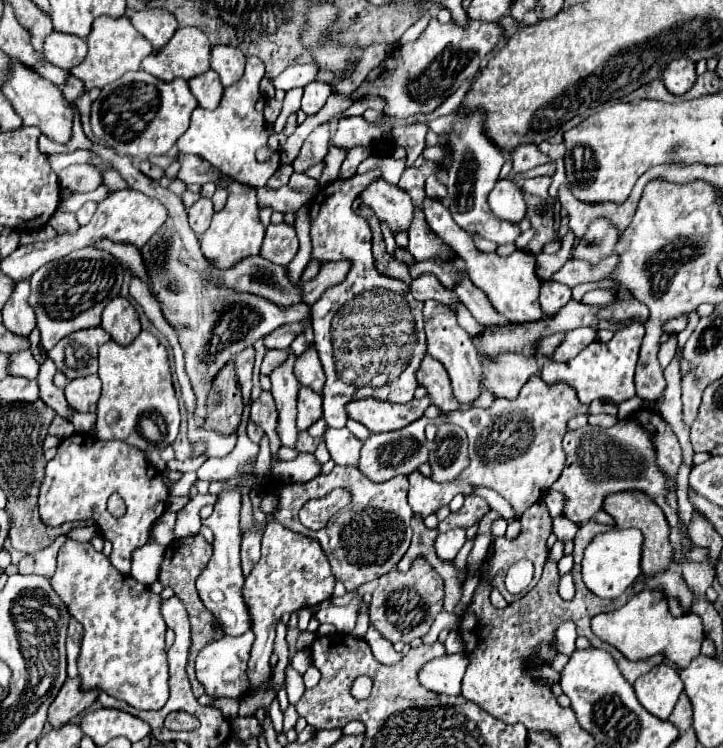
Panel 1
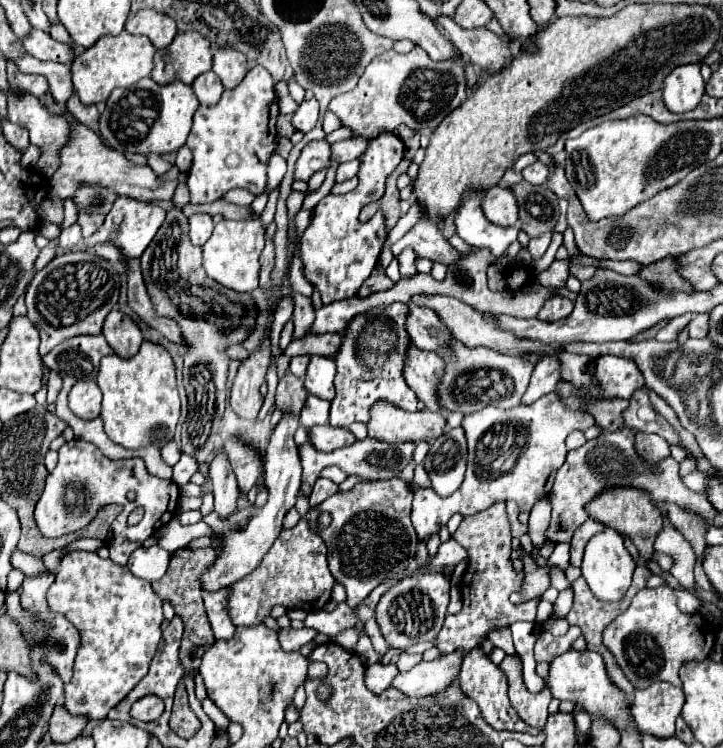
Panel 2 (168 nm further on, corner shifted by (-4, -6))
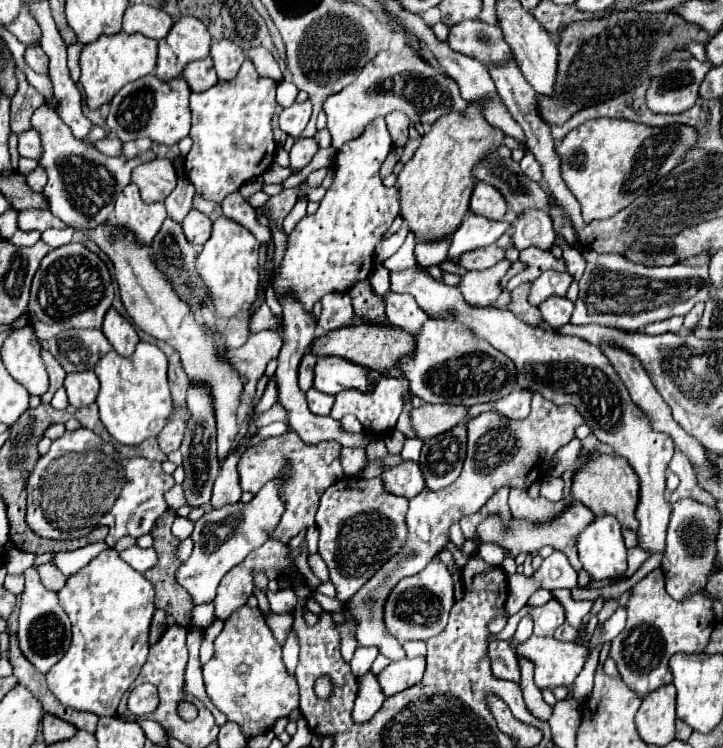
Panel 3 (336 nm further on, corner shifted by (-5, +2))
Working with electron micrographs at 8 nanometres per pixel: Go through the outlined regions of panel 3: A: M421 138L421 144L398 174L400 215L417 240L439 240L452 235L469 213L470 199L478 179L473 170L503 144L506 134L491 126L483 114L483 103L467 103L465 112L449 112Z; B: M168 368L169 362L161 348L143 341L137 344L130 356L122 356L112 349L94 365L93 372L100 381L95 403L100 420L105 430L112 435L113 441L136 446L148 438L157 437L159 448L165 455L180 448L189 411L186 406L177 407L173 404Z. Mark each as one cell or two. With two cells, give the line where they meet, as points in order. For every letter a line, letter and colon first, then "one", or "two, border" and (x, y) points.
A: one
B: two, border (175, 406), (167, 421), (157, 436)

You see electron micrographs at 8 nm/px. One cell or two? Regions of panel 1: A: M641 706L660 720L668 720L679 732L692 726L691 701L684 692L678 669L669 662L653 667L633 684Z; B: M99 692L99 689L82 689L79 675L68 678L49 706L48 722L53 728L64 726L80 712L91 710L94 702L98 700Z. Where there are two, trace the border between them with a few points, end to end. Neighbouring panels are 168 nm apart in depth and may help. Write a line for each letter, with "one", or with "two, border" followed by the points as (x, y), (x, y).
A: two, border (683, 691), (678, 696), (668, 718)
B: one

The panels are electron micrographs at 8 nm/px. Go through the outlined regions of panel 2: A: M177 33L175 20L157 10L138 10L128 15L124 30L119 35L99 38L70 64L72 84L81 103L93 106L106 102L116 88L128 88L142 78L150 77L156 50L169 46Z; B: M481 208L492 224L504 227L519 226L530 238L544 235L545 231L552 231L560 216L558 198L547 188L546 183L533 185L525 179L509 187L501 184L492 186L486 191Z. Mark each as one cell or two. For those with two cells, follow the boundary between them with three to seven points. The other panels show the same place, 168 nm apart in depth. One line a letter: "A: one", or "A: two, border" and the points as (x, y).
A: two, border (124, 30), (129, 33), (144, 35), (158, 48)
B: two, border (509, 187), (508, 189), (516, 200), (517, 222), (519, 225)

